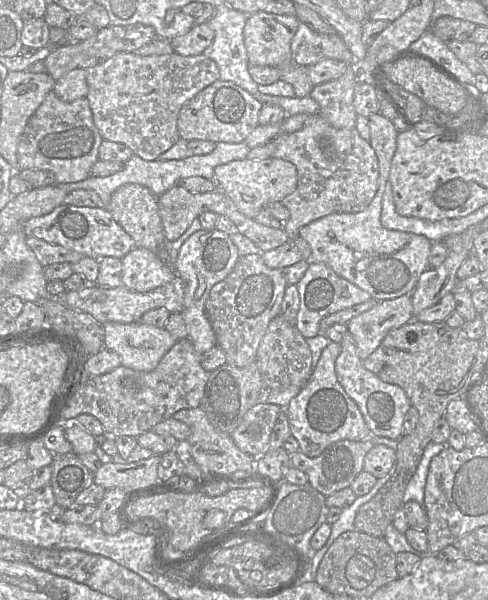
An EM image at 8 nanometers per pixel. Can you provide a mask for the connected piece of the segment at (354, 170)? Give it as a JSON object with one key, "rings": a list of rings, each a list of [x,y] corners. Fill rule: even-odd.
{"rings":[[[313,114],[304,126],[293,133],[279,133],[274,139],[272,157],[293,163],[297,170],[298,182],[294,192],[281,201],[290,216],[282,225],[289,242],[299,237],[300,229],[306,224],[331,213],[357,213],[363,211],[372,201],[379,186],[378,158],[369,141],[363,139],[356,128],[337,129],[320,115]]]}

